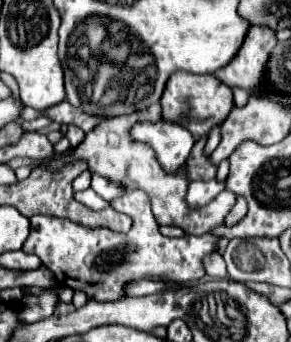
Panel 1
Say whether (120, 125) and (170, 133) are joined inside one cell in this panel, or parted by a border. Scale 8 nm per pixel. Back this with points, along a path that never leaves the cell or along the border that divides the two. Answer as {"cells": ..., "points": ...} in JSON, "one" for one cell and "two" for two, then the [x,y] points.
{"cells":"two","points":[[158,121],[155,123],[149,121],[138,123],[131,130],[133,140],[149,145],[150,149],[154,150],[154,157],[157,159]]}

